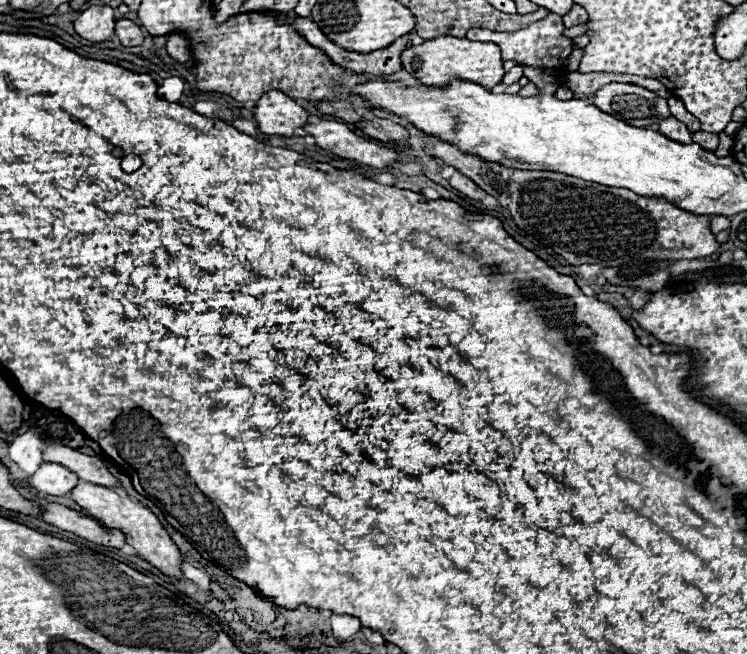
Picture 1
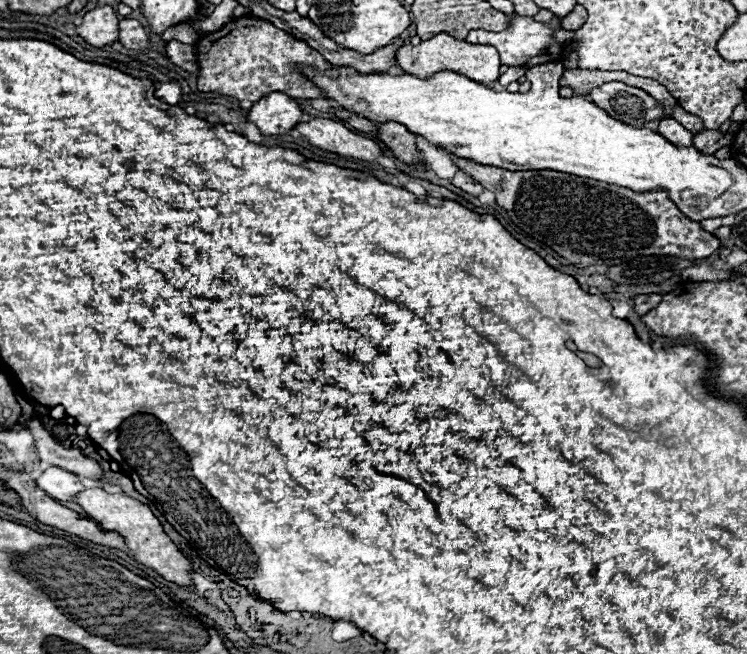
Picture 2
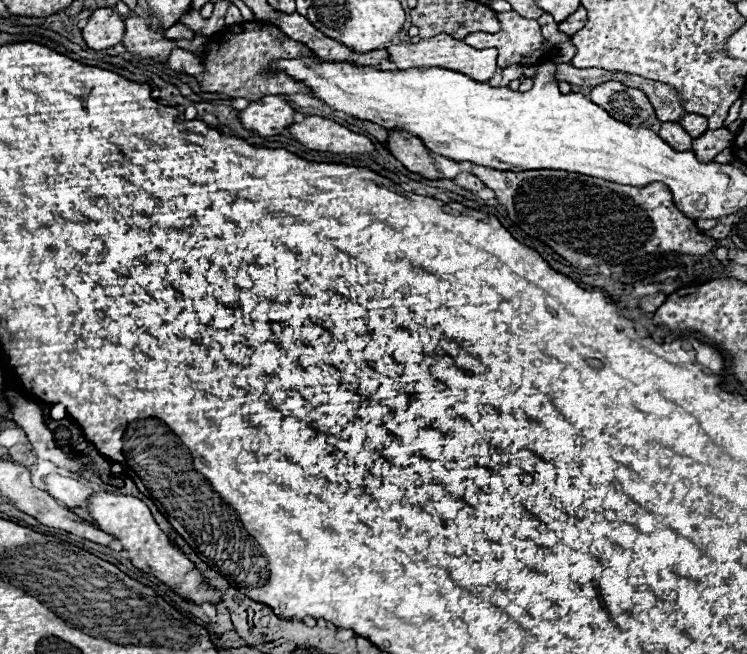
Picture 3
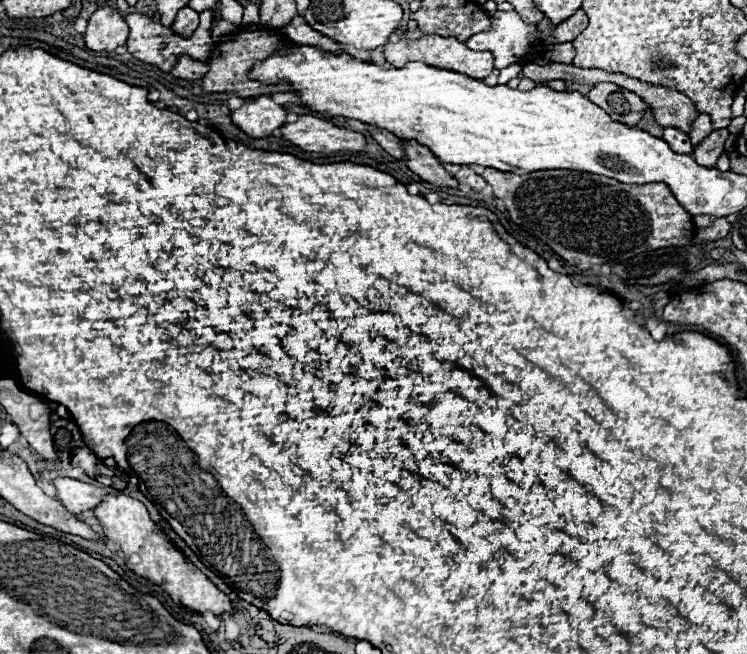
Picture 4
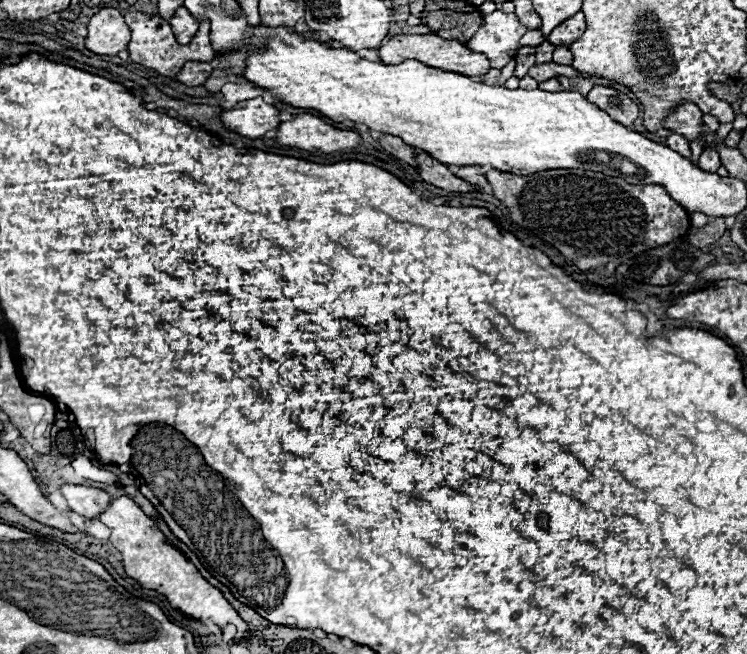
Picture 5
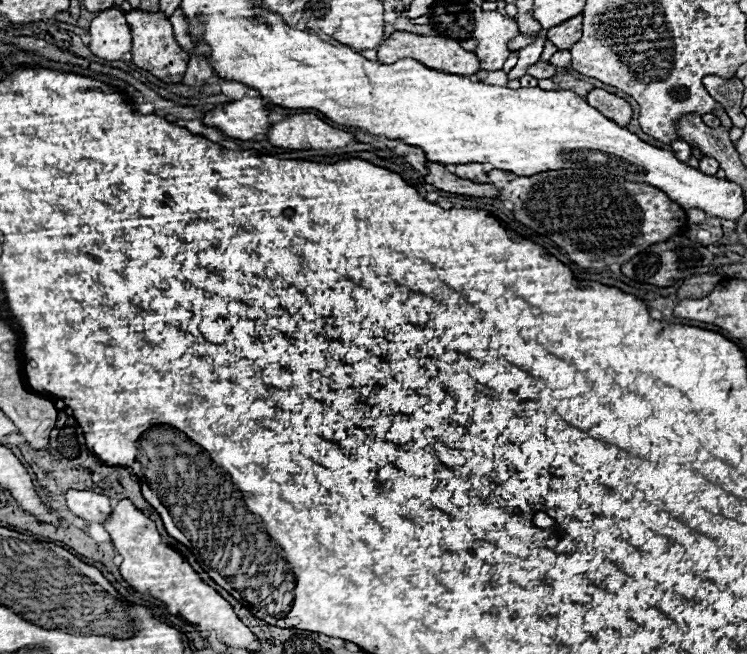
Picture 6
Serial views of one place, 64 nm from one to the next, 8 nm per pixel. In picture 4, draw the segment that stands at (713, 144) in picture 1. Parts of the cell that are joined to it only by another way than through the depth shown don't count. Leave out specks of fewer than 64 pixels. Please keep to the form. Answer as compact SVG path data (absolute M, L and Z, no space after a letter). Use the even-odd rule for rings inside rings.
M726 128L722 130L714 130L710 132L704 142L700 142L696 148L694 148L694 158L698 164L702 166L716 166L716 160L718 156L724 152L724 142L728 140L730 132Z

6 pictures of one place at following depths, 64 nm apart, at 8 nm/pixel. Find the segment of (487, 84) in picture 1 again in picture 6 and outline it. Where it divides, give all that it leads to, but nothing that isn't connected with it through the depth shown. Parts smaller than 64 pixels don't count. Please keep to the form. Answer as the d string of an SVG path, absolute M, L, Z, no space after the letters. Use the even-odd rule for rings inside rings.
M394 32L390 34L390 38L382 40L378 46L378 62L382 64L392 64L400 58L414 58L418 62L422 62L424 66L432 68L432 70L440 70L446 74L464 74L464 76L472 76L478 70L482 70L480 60L474 52L468 52L460 46L458 40L446 38L446 36L418 36L418 34L410 34L410 32Z

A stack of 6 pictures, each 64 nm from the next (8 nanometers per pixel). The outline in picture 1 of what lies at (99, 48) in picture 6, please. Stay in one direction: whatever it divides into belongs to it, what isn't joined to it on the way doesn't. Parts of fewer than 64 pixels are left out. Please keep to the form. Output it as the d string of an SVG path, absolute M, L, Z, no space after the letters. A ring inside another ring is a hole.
M90 6L74 20L74 30L90 42L104 42L114 36L114 22L110 6Z

